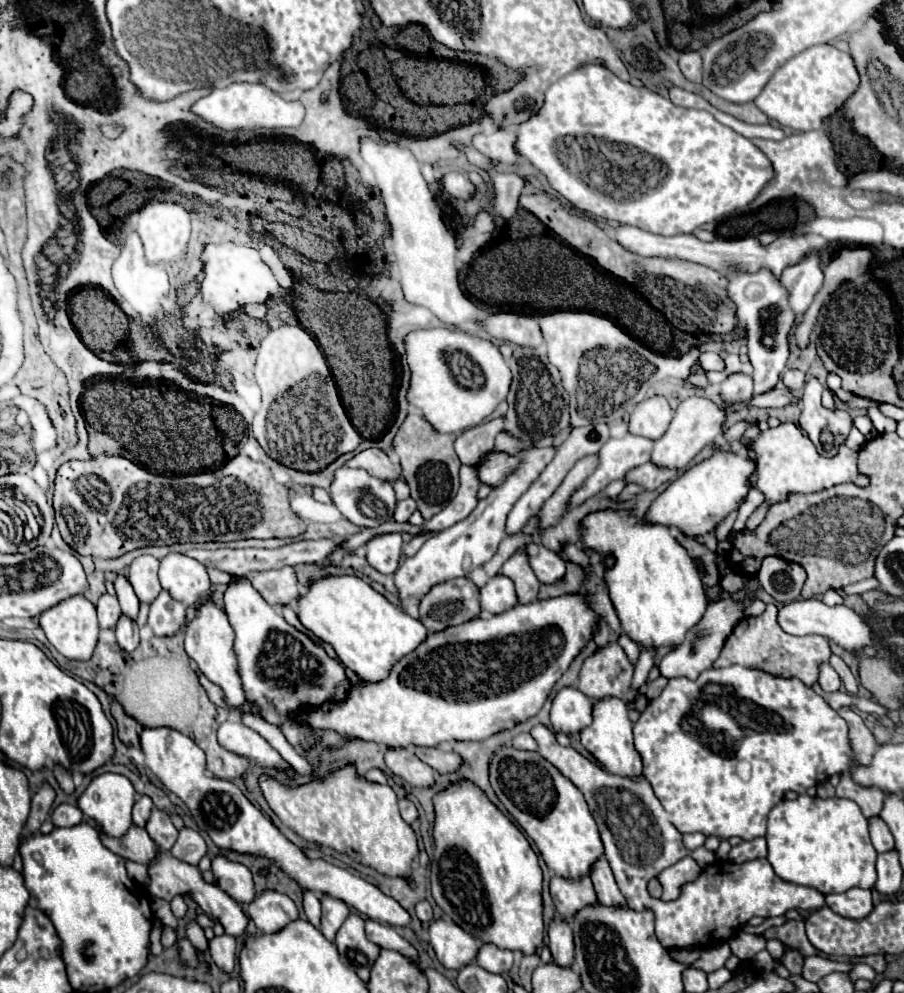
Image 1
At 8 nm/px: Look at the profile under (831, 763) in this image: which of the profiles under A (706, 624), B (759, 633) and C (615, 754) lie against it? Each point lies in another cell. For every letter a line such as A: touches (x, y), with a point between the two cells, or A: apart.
A: touches (689, 677)
B: touches (765, 671)
C: touches (636, 749)

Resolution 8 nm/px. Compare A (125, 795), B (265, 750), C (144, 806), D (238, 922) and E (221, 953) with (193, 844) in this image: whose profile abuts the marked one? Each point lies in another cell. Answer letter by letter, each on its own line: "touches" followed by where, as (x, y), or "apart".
A: apart
B: apart
C: apart
D: touches (182, 859)
E: apart

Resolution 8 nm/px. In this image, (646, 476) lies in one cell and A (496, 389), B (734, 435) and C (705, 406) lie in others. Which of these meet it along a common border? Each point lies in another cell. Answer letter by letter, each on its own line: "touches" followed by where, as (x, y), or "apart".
A: apart
B: apart
C: touches (665, 466)

